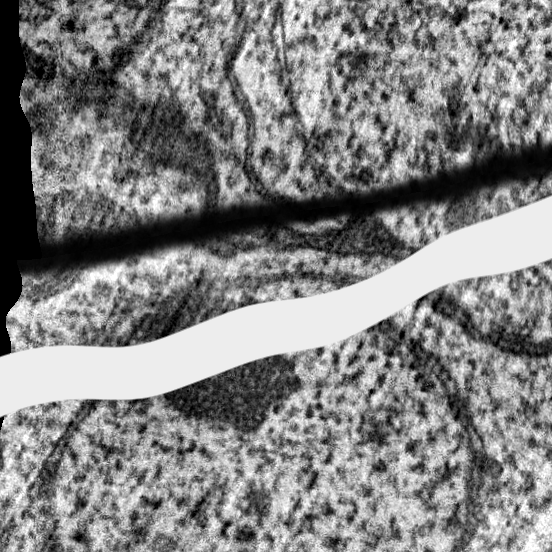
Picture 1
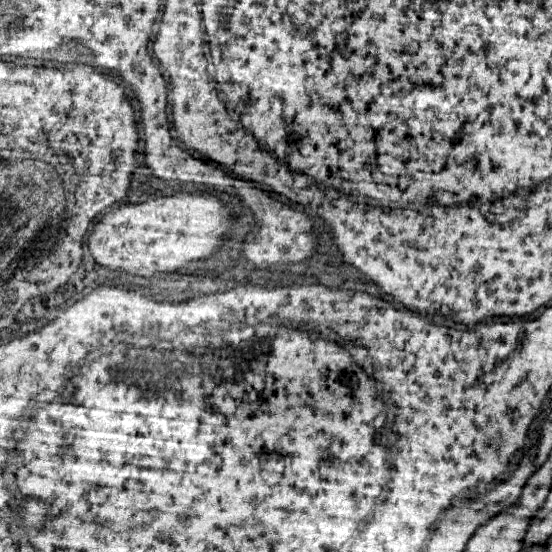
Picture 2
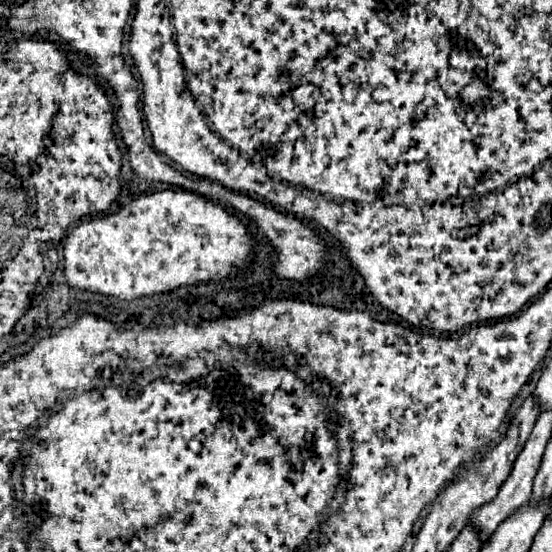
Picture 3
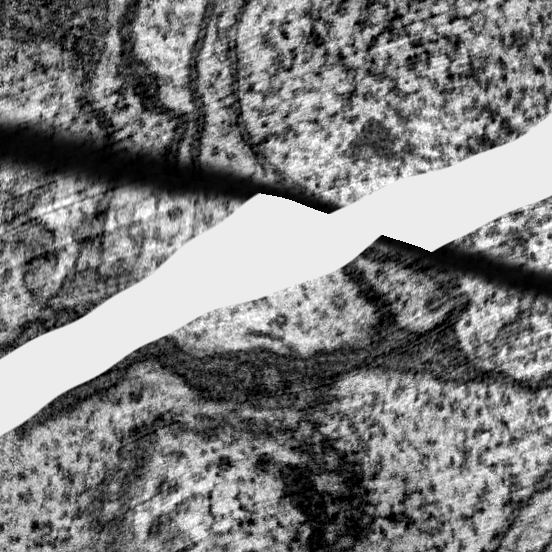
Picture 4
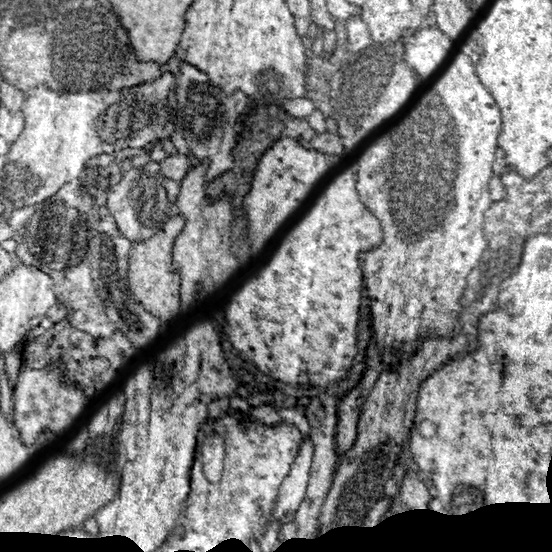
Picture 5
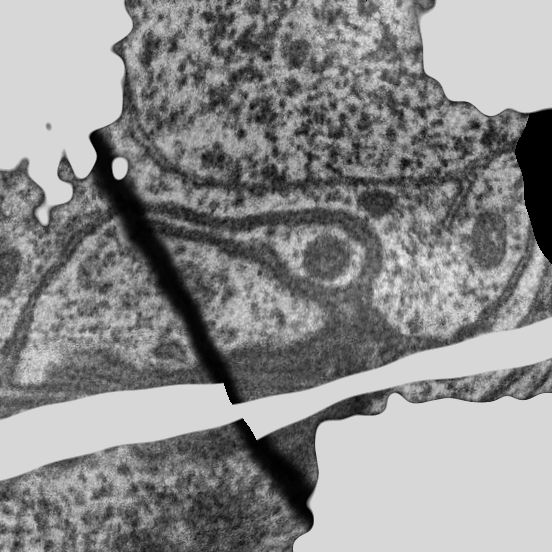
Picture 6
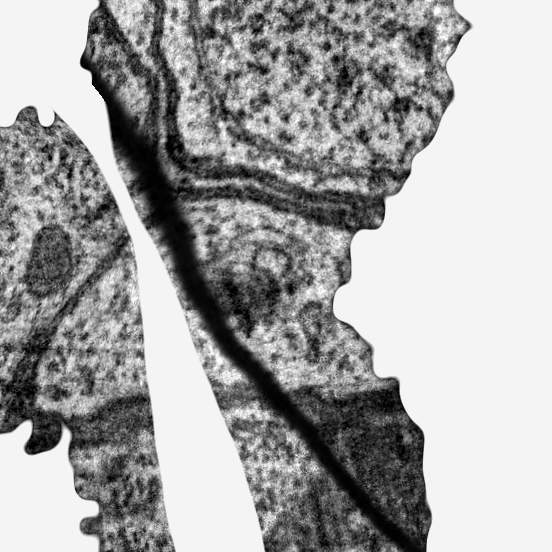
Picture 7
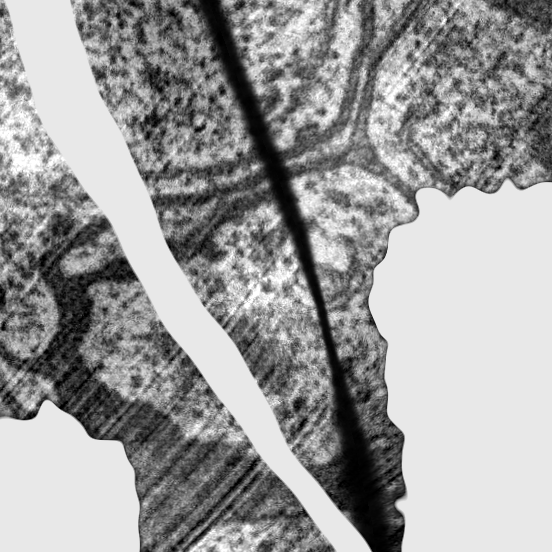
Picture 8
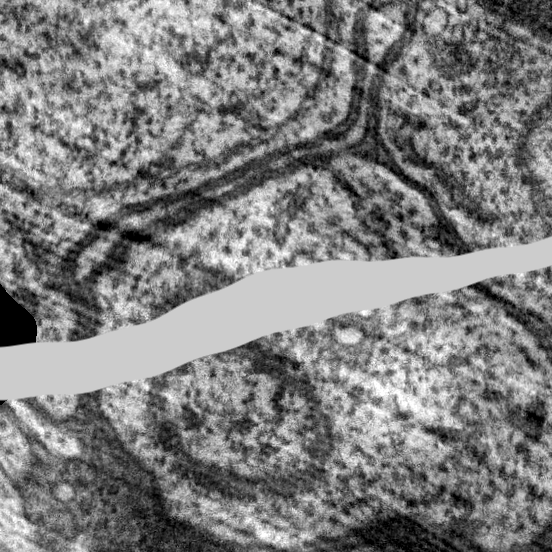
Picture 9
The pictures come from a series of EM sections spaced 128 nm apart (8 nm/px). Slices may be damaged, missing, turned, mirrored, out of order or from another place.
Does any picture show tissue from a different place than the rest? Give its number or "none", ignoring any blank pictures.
5

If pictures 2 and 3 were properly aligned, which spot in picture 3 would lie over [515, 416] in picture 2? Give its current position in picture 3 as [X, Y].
[492, 414]

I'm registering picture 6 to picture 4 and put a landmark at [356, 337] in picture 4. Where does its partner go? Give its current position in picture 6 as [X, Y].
[235, 310]

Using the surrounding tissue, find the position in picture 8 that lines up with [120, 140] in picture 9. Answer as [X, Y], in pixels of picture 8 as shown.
[142, 121]

